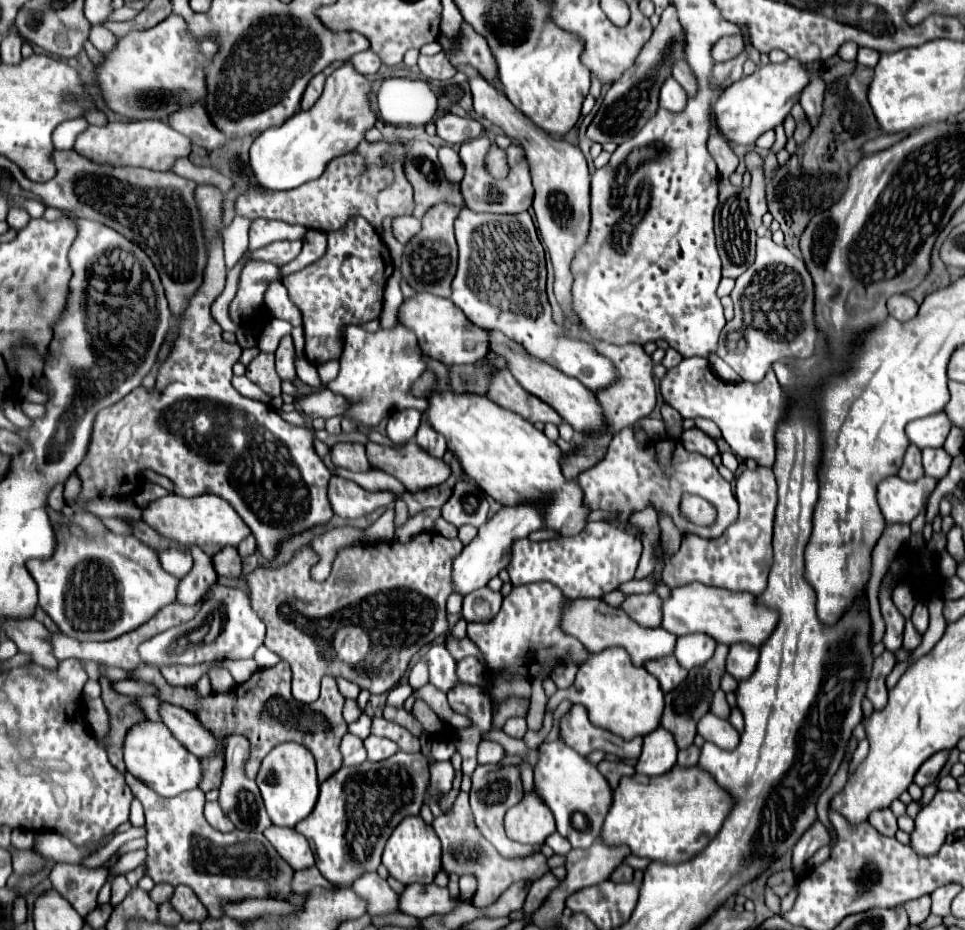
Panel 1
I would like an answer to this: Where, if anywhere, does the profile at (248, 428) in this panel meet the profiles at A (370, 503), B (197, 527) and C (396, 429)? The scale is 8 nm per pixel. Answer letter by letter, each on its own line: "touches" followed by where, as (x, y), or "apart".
A: touches (327, 496)
B: touches (223, 499)
C: apart

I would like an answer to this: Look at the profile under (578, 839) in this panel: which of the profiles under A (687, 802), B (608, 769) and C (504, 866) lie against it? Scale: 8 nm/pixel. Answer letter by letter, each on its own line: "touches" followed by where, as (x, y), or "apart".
A: touches (606, 814)
B: touches (604, 778)
C: apart

